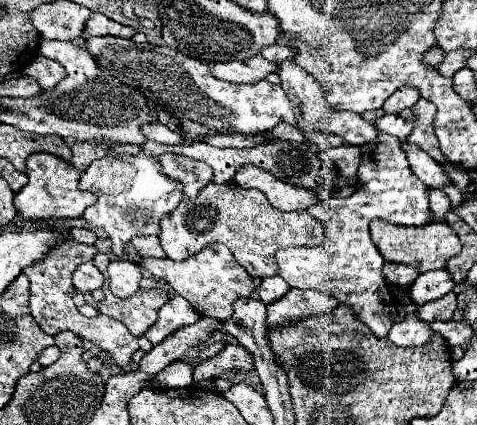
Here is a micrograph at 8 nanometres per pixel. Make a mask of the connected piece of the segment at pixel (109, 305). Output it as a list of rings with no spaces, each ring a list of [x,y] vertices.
[[[107,280],[102,288],[105,293],[105,300],[99,302],[99,312],[107,314],[119,322],[123,322],[133,336],[143,336],[147,328],[151,328],[157,320],[157,313],[160,307],[169,298],[163,290],[151,288],[151,290],[137,290],[131,298],[117,298],[106,288]]]

